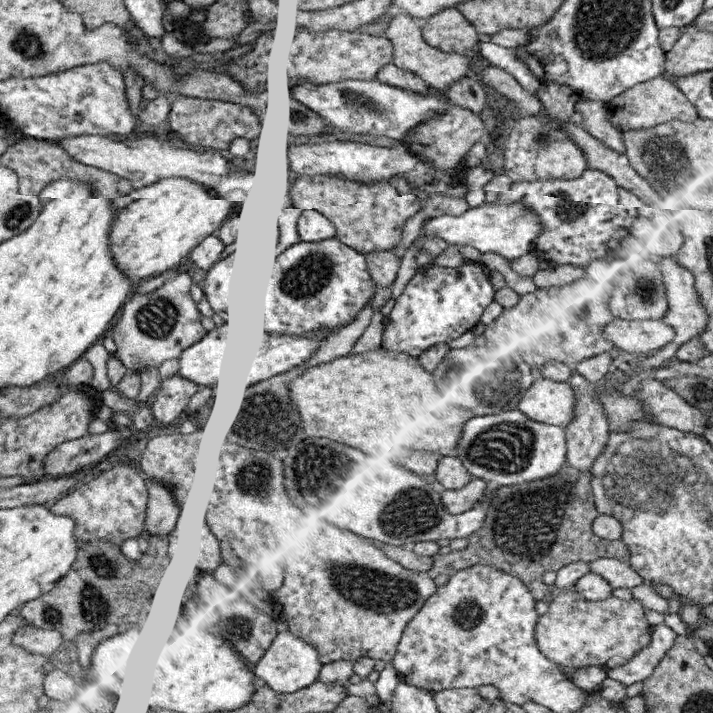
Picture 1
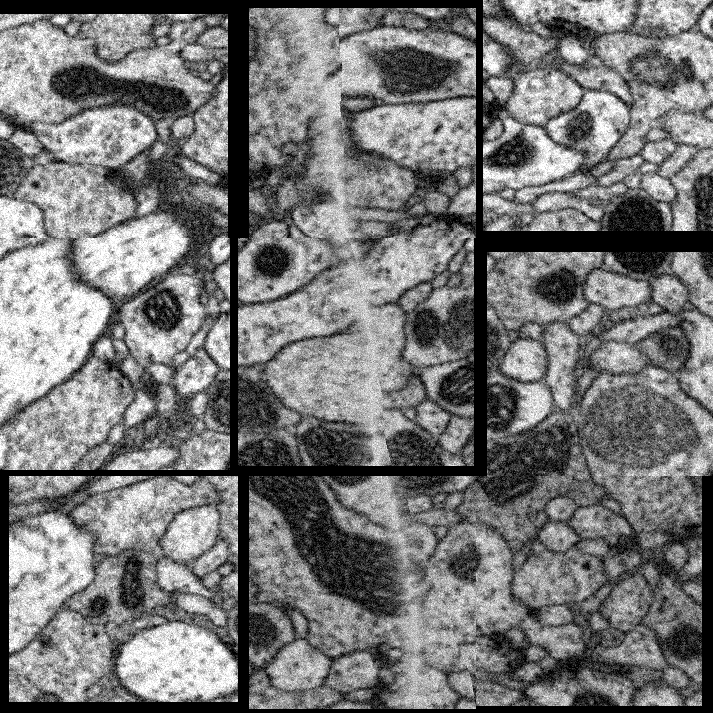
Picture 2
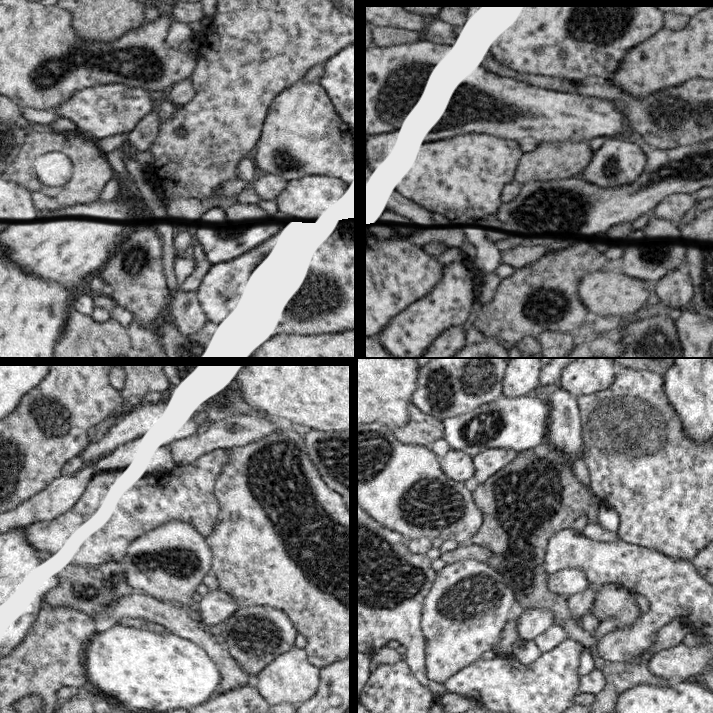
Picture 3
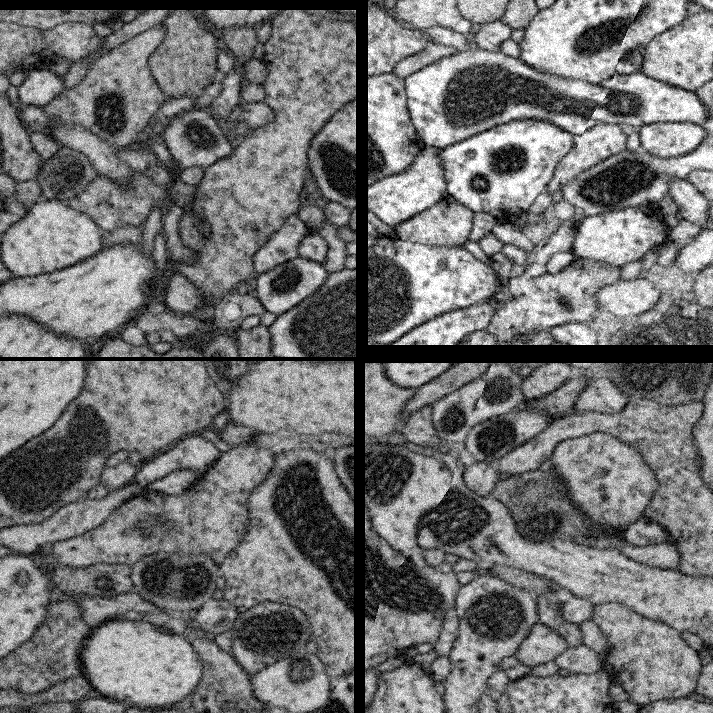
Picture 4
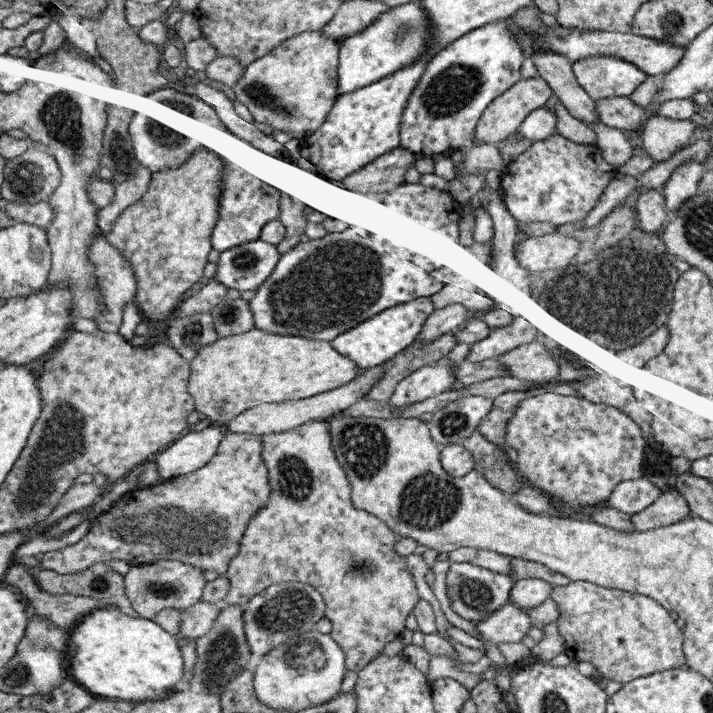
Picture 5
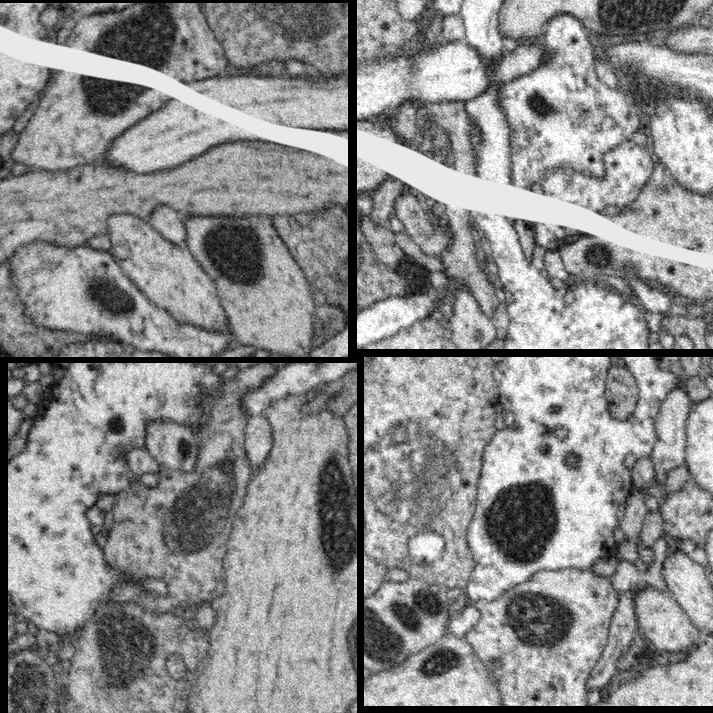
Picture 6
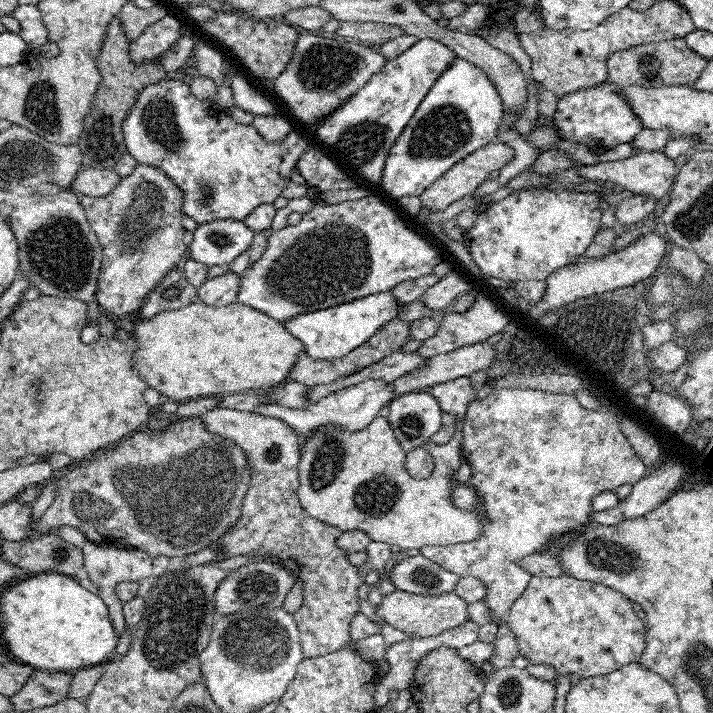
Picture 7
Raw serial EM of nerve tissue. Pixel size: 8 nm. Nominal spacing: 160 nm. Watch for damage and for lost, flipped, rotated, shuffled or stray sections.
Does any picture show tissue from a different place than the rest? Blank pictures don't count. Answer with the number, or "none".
6

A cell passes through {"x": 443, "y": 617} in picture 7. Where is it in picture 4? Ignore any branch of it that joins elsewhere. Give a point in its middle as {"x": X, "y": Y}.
{"x": 541, "y": 645}

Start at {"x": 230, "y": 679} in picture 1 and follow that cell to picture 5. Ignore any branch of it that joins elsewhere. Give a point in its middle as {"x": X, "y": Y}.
{"x": 113, "y": 656}

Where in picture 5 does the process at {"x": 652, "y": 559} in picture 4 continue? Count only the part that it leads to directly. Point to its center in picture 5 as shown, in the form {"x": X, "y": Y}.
{"x": 666, "y": 509}

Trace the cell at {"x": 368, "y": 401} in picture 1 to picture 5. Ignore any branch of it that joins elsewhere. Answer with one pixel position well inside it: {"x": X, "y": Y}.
{"x": 236, "y": 372}

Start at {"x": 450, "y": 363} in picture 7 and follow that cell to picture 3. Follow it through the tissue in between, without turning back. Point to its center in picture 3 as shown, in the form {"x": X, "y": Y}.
{"x": 588, "y": 375}

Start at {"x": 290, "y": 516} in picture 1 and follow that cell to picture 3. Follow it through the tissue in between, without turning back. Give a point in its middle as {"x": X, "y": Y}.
{"x": 285, "y": 540}

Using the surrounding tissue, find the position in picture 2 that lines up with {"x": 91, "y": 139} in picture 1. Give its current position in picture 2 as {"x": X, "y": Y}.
{"x": 112, "y": 157}

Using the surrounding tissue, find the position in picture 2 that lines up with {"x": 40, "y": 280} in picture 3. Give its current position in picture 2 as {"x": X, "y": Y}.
{"x": 54, "y": 314}

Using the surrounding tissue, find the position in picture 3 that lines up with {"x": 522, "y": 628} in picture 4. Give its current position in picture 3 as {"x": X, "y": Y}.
{"x": 491, "y": 612}

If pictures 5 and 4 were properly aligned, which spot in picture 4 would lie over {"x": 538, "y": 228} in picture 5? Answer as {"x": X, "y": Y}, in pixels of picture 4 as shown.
{"x": 599, "y": 275}

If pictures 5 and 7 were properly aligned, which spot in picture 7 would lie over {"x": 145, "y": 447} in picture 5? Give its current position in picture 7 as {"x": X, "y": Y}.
{"x": 112, "y": 422}

